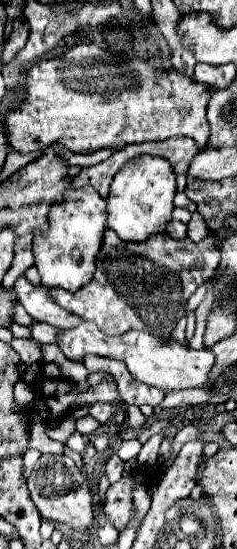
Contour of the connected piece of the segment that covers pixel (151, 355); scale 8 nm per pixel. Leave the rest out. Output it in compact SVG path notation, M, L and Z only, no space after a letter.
M83 320L75 328L59 330L55 344L61 348L61 352L67 356L67 360L73 360L73 362L83 362L83 358L87 354L99 354L105 358L121 360L127 364L129 372L137 380L157 386L157 388L165 390L165 394L171 390L185 390L185 388L197 388L197 386L207 384L209 368L213 366L213 354L207 348L193 350L193 348L187 348L185 344L175 342L173 338L159 338L145 330L129 330L119 336L109 336L109 334L101 332L89 320Z

